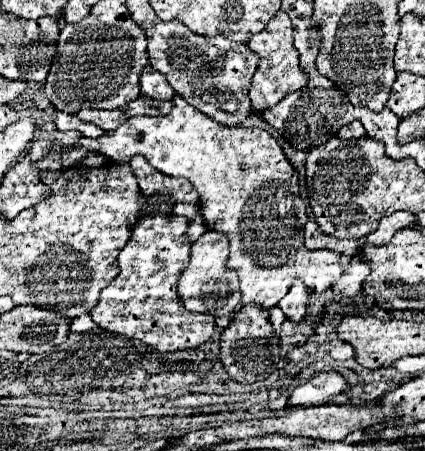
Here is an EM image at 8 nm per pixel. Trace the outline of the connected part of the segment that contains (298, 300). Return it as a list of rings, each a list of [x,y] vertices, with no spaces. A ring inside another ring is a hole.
[[[295,280],[287,292],[287,296],[277,304],[285,316],[293,322],[301,322],[305,316],[305,308],[307,308],[307,286],[301,280]]]

